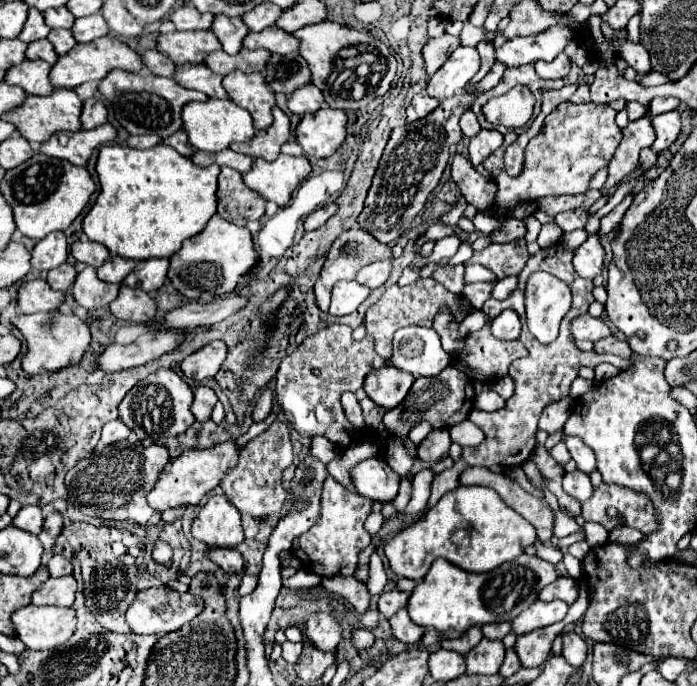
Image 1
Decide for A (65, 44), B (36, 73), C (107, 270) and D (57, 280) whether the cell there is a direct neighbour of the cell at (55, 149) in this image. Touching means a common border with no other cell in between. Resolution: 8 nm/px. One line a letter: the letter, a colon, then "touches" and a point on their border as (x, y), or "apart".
A: apart
B: apart
C: apart
D: apart

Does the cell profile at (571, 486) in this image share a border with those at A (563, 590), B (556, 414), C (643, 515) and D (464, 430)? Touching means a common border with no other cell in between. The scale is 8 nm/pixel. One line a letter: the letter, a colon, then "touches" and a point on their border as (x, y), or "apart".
A: apart
B: apart
C: touches (589, 496)
D: apart

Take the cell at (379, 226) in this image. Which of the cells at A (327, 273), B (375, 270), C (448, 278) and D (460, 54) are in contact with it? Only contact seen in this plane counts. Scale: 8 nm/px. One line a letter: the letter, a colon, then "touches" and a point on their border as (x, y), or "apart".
A: touches (372, 236)
B: apart
C: apart
D: touches (452, 95)

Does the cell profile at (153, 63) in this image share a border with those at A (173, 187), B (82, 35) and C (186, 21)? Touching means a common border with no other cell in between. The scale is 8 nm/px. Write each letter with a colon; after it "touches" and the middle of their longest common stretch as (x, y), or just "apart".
A: apart
B: apart
C: apart

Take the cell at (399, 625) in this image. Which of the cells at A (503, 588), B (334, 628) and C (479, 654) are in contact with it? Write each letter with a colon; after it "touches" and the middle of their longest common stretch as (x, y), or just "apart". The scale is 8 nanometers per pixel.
A: touches (413, 620)
B: apart
C: apart

